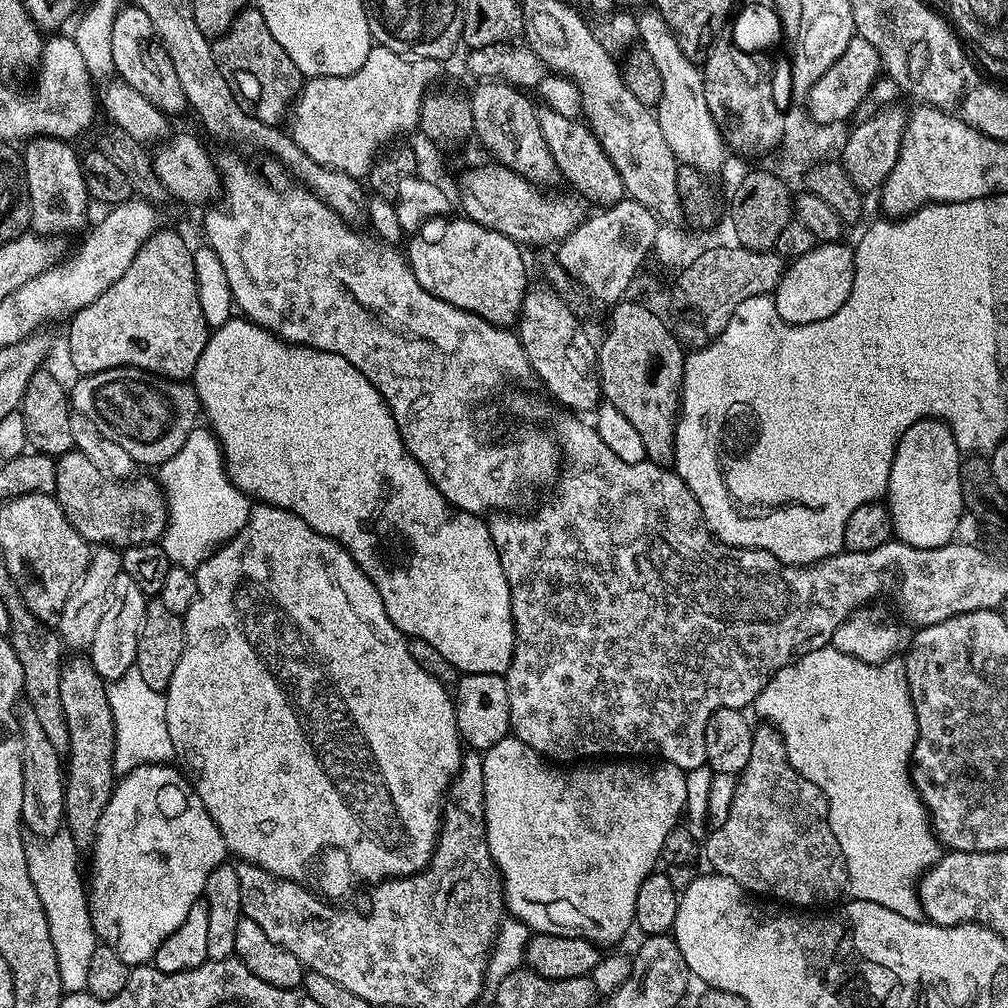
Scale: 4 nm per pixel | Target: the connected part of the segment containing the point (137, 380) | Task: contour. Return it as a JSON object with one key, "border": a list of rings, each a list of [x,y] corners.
{"border":[[[111,368],[105,372],[89,372],[79,377],[73,388],[70,388],[70,404],[79,415],[86,417],[103,434],[105,440],[114,442],[130,454],[130,458],[137,464],[164,464],[186,442],[192,429],[197,427],[201,419],[202,409],[200,399],[196,397],[196,389],[191,383],[177,382],[162,376],[153,376],[141,368]]]}

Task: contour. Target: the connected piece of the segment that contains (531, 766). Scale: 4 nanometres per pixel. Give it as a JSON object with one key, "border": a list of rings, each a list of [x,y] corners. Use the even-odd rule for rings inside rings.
{"border":[[[510,734],[502,742],[487,749],[482,756],[484,762],[484,825],[486,826],[486,842],[490,846],[490,854],[500,872],[504,889],[504,903],[507,911],[515,919],[528,926],[533,933],[555,936],[558,930],[567,930],[573,936],[581,936],[597,946],[616,944],[634,924],[634,902],[638,902],[638,886],[651,876],[660,860],[662,842],[666,842],[666,834],[677,827],[679,818],[684,812],[685,788],[688,781],[683,768],[663,762],[633,762],[628,758],[612,758],[607,762],[584,762],[579,766],[550,766],[549,761],[526,746],[515,734]]]}

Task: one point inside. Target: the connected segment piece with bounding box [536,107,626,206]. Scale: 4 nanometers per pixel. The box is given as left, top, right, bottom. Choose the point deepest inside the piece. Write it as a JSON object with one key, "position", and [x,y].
{"position":[578,154]}

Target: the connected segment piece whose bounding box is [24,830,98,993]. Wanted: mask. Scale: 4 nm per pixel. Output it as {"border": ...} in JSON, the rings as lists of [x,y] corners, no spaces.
{"border":[[[66,830],[55,836],[25,843],[26,866],[34,890],[38,890],[38,902],[46,910],[46,922],[50,922],[50,940],[58,958],[58,974],[62,978],[65,993],[82,992],[87,989],[86,974],[90,971],[90,958],[94,954],[98,937],[88,913],[86,884],[80,880],[80,868],[76,865],[78,845]]]}

